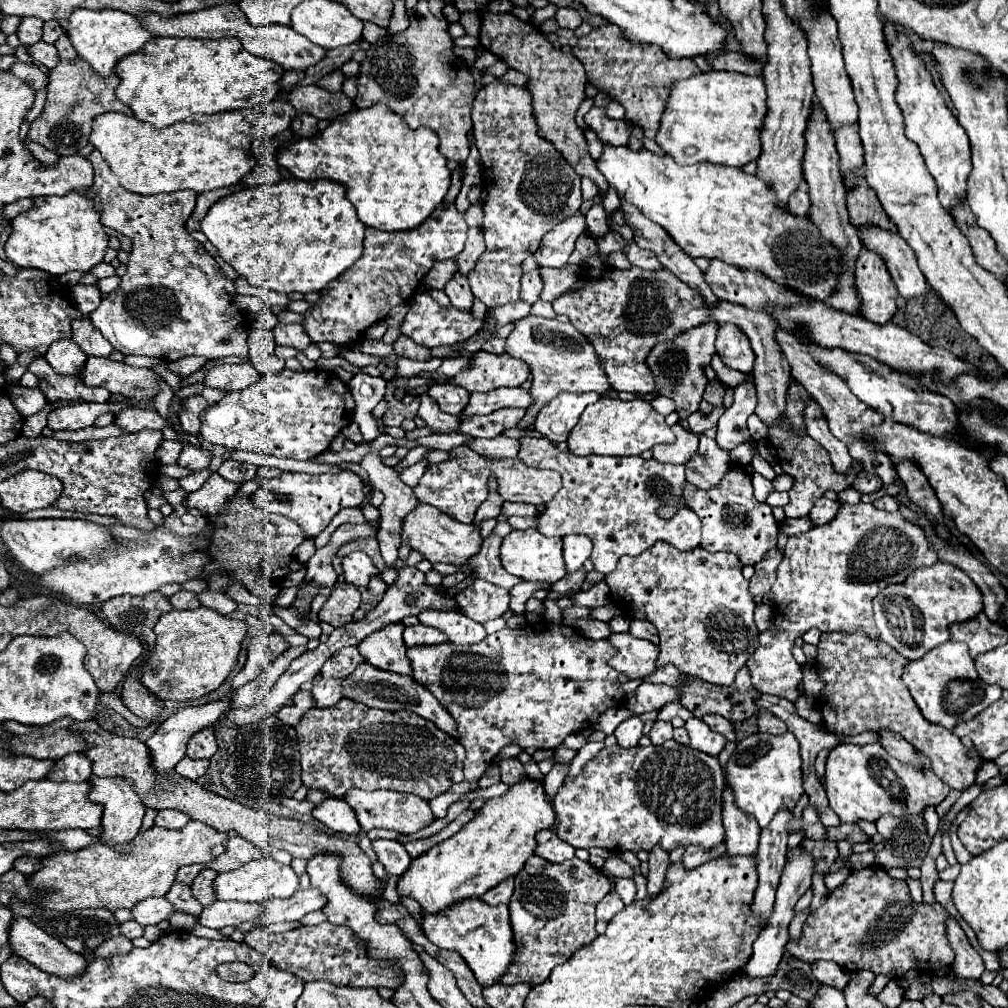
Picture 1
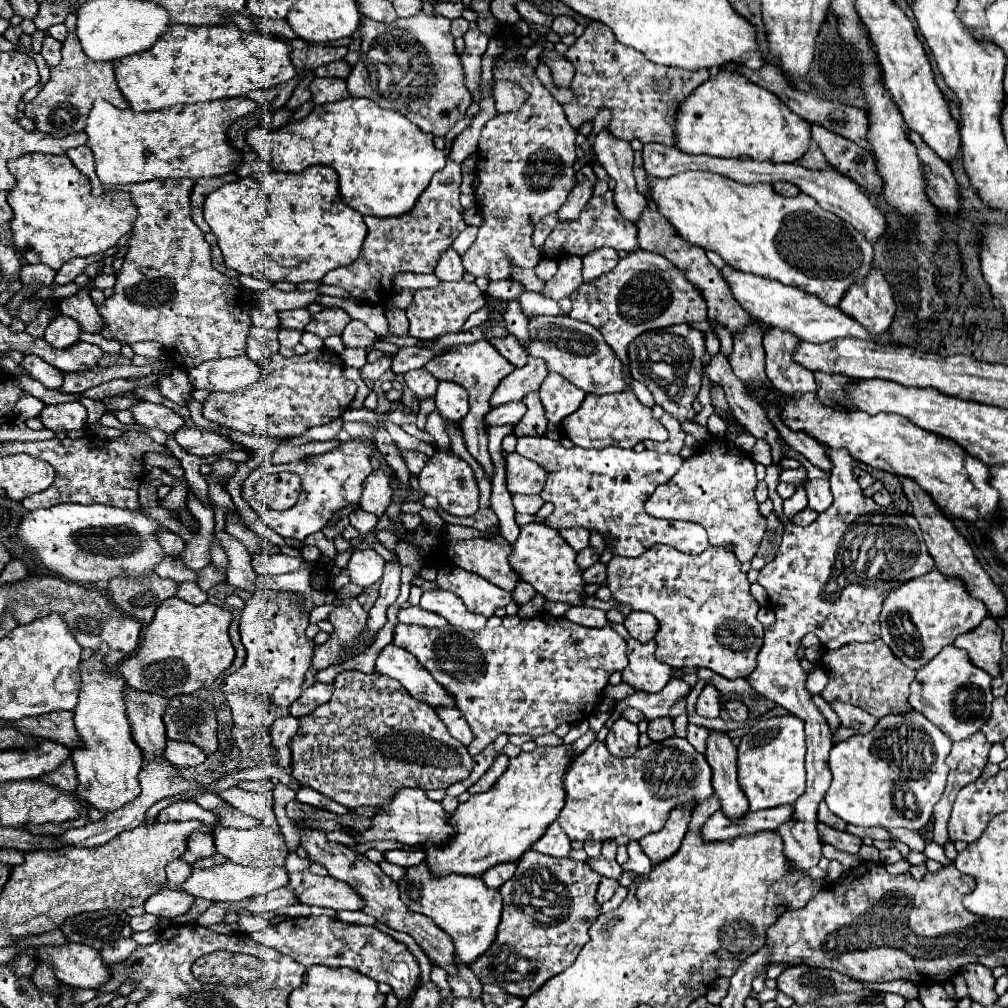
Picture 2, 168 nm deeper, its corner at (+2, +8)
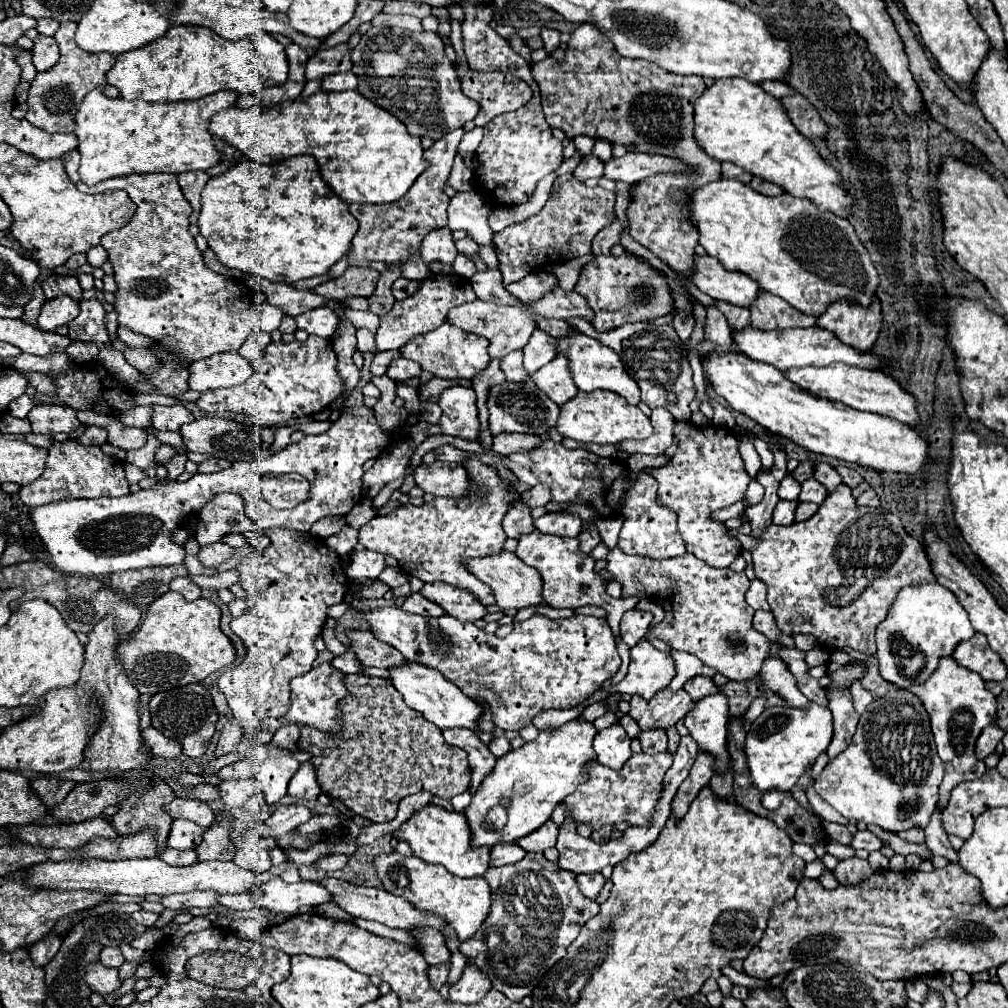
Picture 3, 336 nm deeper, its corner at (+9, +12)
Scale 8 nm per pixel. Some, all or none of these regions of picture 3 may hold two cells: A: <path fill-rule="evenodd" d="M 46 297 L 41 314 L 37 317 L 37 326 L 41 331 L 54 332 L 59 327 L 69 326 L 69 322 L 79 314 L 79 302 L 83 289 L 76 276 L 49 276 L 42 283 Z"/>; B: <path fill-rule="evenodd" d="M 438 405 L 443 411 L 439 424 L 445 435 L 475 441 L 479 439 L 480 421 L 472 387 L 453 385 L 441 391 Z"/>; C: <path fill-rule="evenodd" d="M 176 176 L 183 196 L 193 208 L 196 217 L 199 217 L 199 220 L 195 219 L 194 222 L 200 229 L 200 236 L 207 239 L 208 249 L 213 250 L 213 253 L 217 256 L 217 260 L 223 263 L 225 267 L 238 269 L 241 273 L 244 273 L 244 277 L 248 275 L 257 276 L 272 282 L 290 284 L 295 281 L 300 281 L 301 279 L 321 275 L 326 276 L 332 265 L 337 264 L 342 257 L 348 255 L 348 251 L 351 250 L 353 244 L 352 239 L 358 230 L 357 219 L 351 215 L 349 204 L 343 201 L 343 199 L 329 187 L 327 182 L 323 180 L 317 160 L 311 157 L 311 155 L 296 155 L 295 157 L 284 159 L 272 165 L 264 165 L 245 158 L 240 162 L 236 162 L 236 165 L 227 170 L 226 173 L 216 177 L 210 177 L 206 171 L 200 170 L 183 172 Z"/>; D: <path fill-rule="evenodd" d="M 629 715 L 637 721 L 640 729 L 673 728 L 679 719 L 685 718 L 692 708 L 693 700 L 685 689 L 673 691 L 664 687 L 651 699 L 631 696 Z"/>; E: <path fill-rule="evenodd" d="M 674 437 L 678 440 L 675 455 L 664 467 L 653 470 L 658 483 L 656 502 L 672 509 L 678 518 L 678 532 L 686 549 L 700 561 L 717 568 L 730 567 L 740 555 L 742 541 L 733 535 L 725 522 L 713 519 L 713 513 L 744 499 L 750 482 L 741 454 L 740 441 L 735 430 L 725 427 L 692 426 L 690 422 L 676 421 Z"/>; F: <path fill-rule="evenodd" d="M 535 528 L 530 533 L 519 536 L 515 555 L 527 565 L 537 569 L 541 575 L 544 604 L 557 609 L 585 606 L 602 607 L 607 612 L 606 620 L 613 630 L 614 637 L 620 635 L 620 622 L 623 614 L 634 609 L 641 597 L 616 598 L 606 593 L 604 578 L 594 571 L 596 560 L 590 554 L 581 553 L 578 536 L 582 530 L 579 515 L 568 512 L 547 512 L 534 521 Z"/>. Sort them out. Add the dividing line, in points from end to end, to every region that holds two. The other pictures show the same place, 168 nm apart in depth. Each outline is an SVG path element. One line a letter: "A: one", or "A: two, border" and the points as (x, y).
A: two, border (47, 300), (50, 298), (55, 299), (59, 295), (64, 294), (78, 302)
B: one
C: two, border (210, 177), (200, 190), (199, 200), (201, 206), (195, 213)
D: one
E: one
F: two, border (535, 528), (537, 527), (542, 532), (549, 534), (577, 538)

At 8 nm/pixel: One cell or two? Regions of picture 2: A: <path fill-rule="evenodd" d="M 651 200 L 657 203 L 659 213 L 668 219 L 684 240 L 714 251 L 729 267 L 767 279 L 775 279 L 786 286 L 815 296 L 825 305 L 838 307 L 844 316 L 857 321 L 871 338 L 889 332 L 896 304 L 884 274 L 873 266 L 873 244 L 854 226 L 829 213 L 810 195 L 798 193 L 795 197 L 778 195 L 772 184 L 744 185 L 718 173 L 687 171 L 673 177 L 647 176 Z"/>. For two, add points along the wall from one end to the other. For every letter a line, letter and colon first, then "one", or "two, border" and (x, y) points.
A: two, border (873, 266), (861, 283), (854, 284), (841, 297), (837, 306)

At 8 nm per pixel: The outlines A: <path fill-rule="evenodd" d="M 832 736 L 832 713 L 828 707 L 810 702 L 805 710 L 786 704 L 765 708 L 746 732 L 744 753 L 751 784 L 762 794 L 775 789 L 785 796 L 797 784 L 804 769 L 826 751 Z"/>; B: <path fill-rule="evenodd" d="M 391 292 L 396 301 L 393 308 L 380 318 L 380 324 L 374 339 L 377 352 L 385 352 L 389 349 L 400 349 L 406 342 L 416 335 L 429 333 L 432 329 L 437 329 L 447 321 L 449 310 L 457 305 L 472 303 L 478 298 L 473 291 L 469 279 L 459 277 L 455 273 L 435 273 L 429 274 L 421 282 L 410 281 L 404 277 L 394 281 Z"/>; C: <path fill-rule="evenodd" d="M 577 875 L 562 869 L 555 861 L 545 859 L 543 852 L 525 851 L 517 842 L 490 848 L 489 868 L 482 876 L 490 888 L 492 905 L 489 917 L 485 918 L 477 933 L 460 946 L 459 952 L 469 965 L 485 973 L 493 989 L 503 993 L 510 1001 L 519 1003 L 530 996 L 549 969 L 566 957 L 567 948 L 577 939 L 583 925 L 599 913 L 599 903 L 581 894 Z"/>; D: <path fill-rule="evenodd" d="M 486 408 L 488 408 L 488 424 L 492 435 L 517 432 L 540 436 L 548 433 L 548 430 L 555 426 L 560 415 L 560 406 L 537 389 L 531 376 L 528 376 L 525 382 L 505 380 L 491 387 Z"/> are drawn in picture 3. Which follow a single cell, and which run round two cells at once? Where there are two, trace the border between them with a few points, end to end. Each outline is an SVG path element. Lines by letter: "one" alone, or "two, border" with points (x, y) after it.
A: one
B: two, border (420, 282), (414, 292), (396, 300)
C: two, border (528, 852), (514, 863), (489, 868)
D: one

